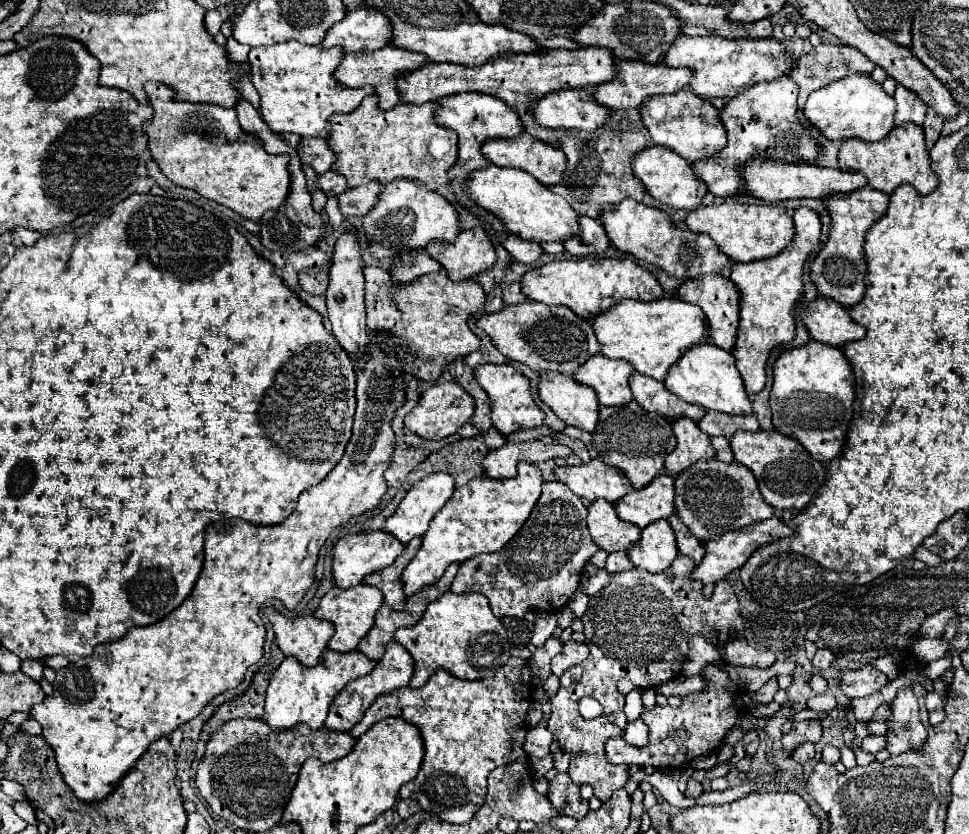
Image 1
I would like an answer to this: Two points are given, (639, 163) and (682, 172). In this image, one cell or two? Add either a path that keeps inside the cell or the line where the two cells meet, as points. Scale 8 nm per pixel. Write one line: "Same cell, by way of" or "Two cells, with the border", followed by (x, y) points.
Same cell, by way of (661, 168)

